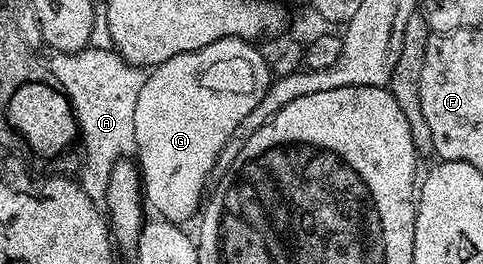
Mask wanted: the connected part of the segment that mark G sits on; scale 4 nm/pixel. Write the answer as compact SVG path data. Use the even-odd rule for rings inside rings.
M229 36L223 40L217 40L212 42L208 46L204 46L200 50L195 52L185 52L184 54L176 54L176 58L168 58L168 62L158 65L147 75L144 86L140 90L140 98L136 98L136 114L134 115L134 147L133 151L138 152L136 155L136 163L140 169L140 183L144 193L144 200L147 205L150 204L155 208L157 215L164 220L172 220L175 222L186 222L190 215L197 213L200 208L200 201L203 199L202 187L206 184L206 179L212 176L214 172L214 163L218 160L220 150L224 150L224 142L228 142L228 138L232 134L232 130L236 129L236 126L253 109L256 104L264 98L264 94L268 91L270 83L272 81L271 68L268 63L267 57L262 57L257 52L255 45L248 40L237 40Z

